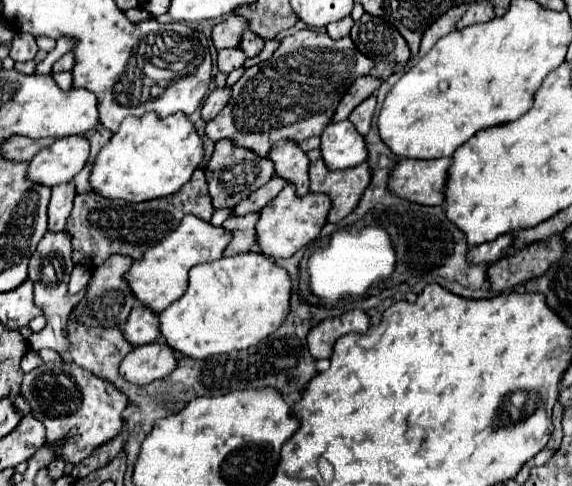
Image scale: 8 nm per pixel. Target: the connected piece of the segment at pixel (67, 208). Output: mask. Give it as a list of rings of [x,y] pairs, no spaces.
[[[60,183],[52,187],[52,199],[48,205],[48,231],[56,233],[64,229],[66,219],[72,211],[74,195],[76,195],[74,183]]]

